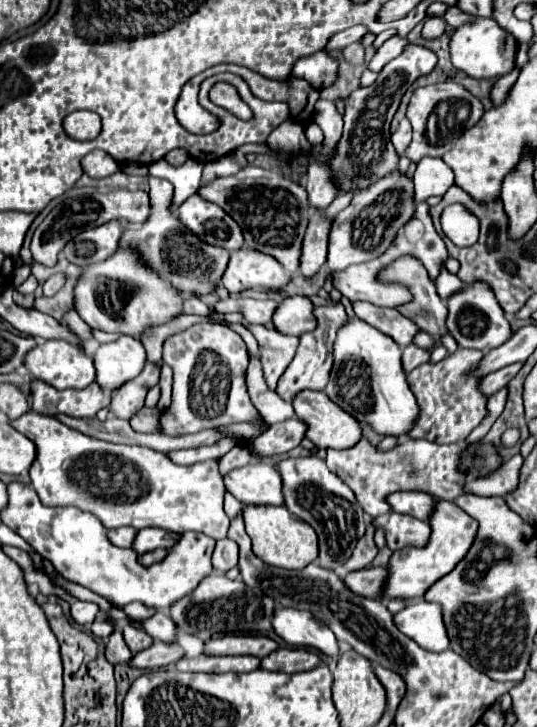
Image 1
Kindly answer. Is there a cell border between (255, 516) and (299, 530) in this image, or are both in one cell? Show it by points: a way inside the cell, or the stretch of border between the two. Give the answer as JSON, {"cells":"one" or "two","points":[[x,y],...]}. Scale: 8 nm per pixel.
{"cells":"one","points":[[282,523]]}

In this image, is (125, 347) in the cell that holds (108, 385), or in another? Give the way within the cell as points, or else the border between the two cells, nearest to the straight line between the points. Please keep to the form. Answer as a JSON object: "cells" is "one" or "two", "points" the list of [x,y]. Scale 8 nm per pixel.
{"cells":"one","points":[[115,366]]}

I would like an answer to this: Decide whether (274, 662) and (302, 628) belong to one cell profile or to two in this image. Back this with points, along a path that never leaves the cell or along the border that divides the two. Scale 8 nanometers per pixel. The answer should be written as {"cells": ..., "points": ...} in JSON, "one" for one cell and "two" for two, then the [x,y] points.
{"cells":"two","points":[[289,647],[314,649],[324,657]]}

